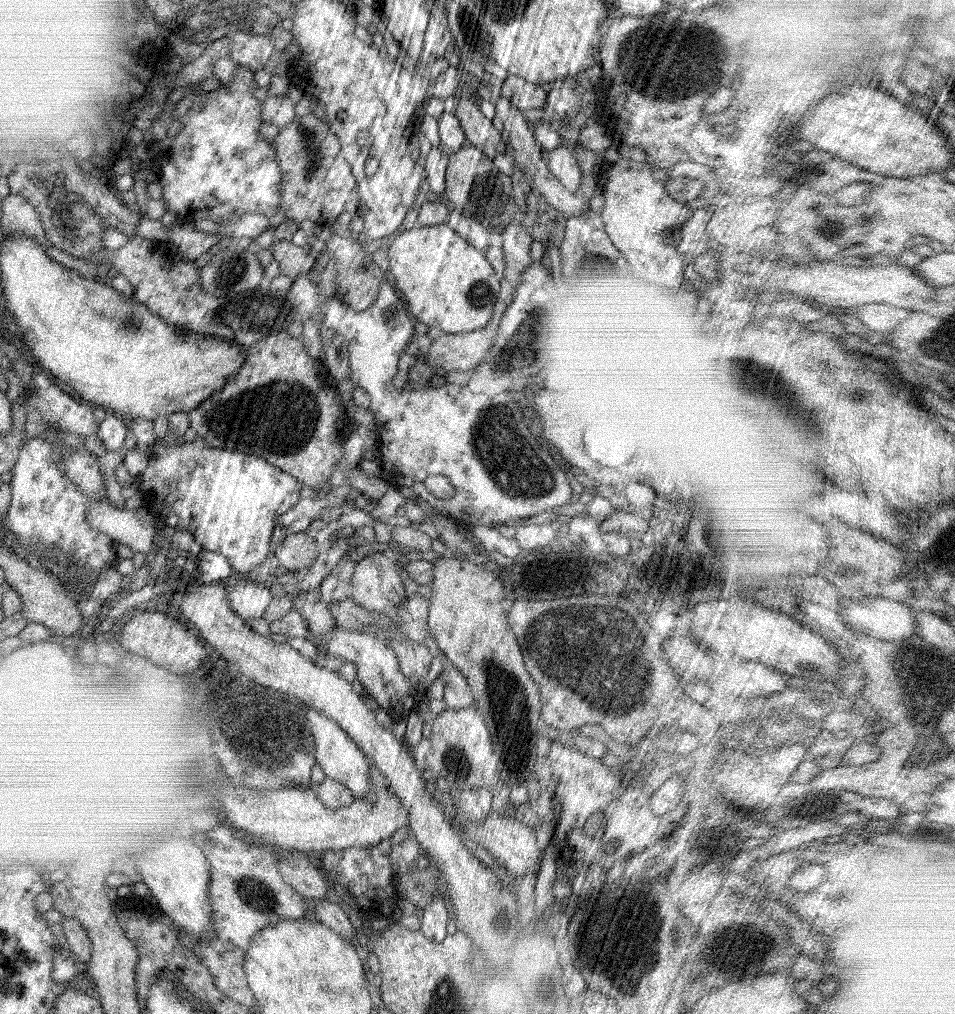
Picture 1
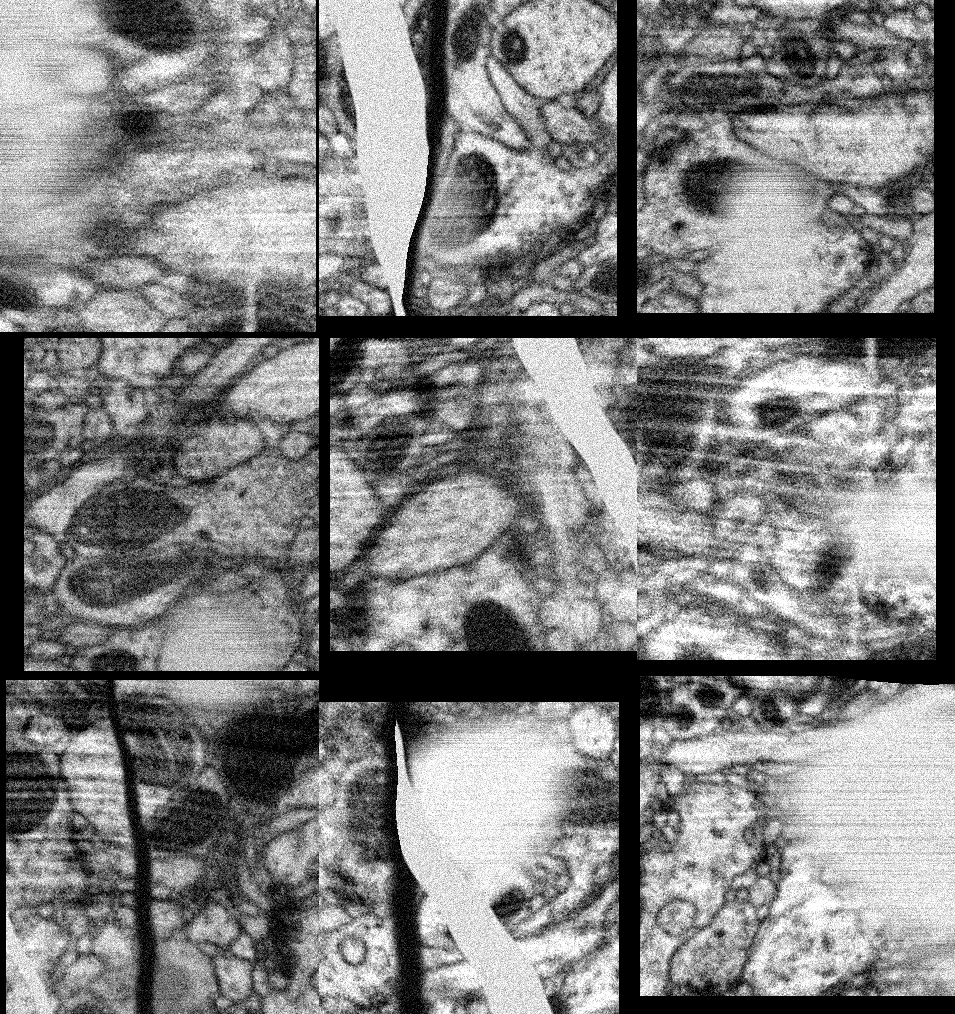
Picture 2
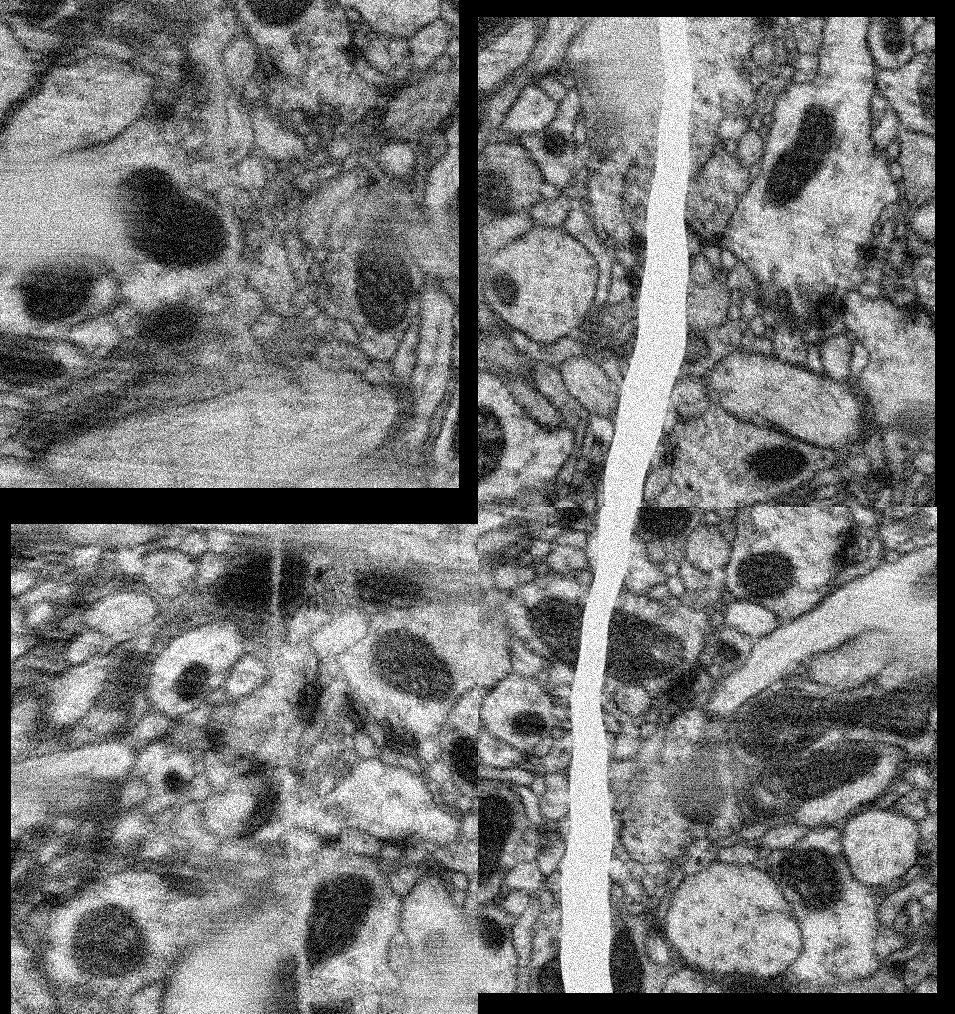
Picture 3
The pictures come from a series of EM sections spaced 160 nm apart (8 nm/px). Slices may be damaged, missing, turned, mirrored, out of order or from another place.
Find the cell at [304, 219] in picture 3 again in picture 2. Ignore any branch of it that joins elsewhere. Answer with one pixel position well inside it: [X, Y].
[87, 969]

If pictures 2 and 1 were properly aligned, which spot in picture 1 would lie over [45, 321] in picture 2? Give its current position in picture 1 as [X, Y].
[937, 579]

